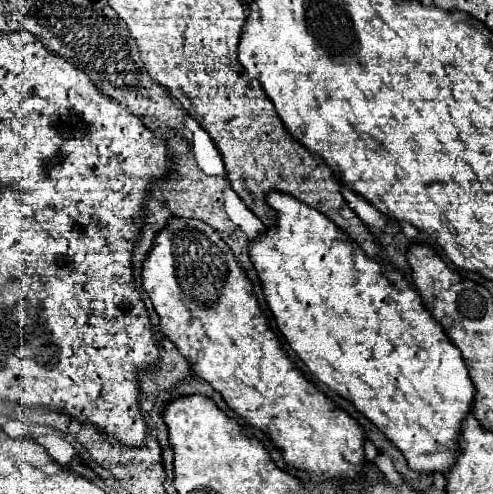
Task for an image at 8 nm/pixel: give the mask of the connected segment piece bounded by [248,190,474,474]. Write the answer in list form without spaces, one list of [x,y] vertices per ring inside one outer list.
[[[270,190],[266,196],[268,206],[278,214],[278,220],[274,226],[270,226],[266,232],[262,232],[258,238],[250,240],[250,260],[258,272],[258,278],[262,280],[262,288],[264,288],[264,296],[266,302],[274,314],[274,320],[280,328],[280,332],[284,334],[286,342],[292,346],[292,350],[304,360],[304,364],[314,372],[314,376],[318,380],[322,380],[326,386],[330,386],[334,392],[338,392],[342,398],[350,400],[380,432],[386,434],[386,438],[404,454],[408,466],[416,472],[444,472],[448,470],[458,454],[458,430],[460,430],[460,422],[462,418],[470,412],[470,402],[474,400],[474,386],[470,382],[466,364],[462,360],[460,350],[450,342],[450,338],[446,336],[442,324],[438,320],[434,320],[434,316],[424,308],[422,298],[418,296],[418,292],[410,286],[410,282],[394,268],[392,264],[382,264],[382,262],[374,262],[372,258],[368,258],[360,246],[356,242],[352,242],[332,220],[328,220],[324,214],[320,214],[318,210],[310,208],[308,204],[302,204],[300,200],[292,198],[290,194],[278,192],[278,190]]]

